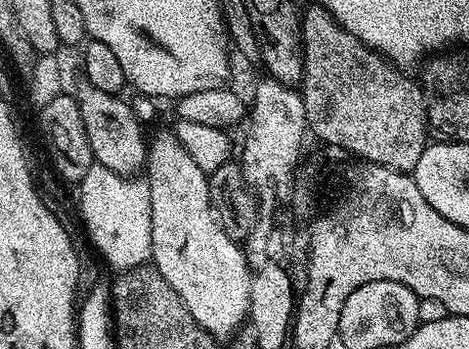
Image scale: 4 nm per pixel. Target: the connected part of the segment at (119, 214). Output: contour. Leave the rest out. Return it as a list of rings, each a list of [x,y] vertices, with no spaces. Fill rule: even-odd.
[[[93,165],[90,173],[82,177],[78,184],[80,190],[80,215],[83,230],[88,230],[101,260],[108,259],[113,272],[129,271],[143,267],[150,255],[150,236],[148,233],[148,188],[132,187],[131,178],[114,173],[110,169]]]

